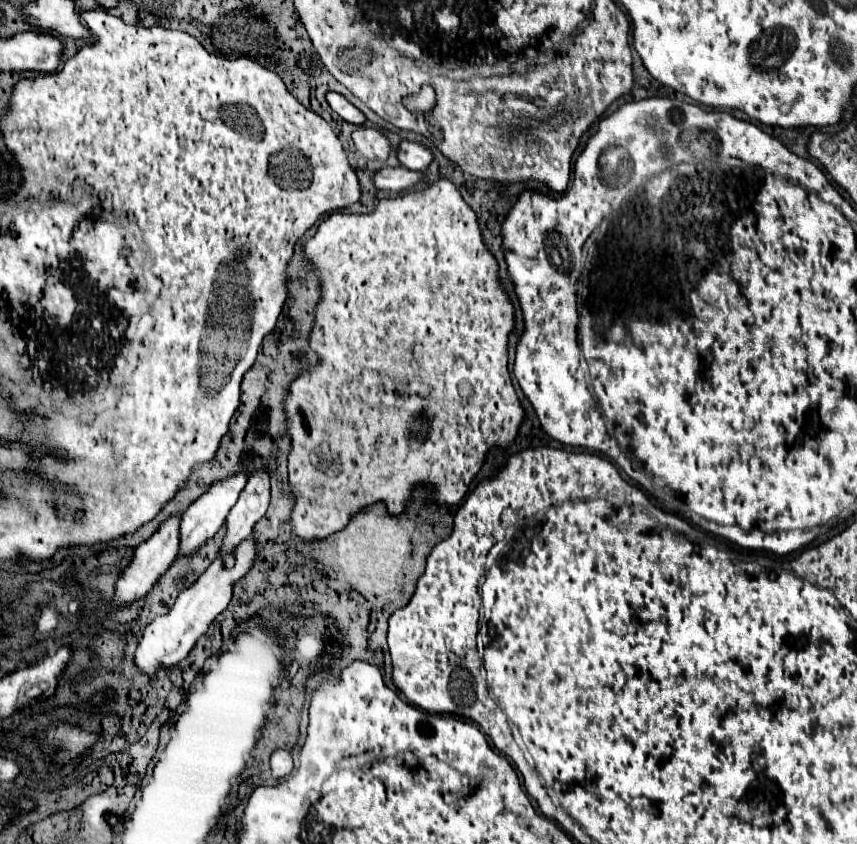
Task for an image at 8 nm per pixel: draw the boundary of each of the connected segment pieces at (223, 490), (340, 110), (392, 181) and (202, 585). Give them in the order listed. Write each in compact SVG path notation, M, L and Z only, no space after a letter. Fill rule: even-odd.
M238 472L238 474L234 474L234 476L228 476L226 480L216 482L214 486L208 488L206 494L202 494L202 496L184 512L182 522L180 522L180 546L178 546L178 556L184 556L184 558L196 556L196 552L220 530L220 526L224 524L226 514L228 514L230 508L236 504L240 490L246 486L246 480L248 480L246 472Z
M328 92L328 94L326 94L326 102L328 102L328 106L330 106L344 122L350 122L350 124L356 124L356 126L362 126L362 124L366 122L364 114L362 114L354 104L350 104L342 94L338 94L338 92Z
M402 166L398 168L380 168L378 172L372 174L372 182L376 190L388 190L388 192L400 192L406 190L408 186L414 186L422 180L424 174L420 172L410 172Z
M244 540L238 550L236 550L236 564L234 568L226 570L220 560L216 558L212 562L212 566L194 582L194 586L186 588L184 592L180 592L176 604L170 608L168 614L164 616L158 616L154 618L140 642L138 642L138 648L134 652L134 664L140 672L144 672L148 678L154 678L160 670L166 670L166 668L172 668L176 666L180 660L184 660L188 656L188 652L194 648L196 640L208 630L208 626L212 624L212 620L230 604L230 598L232 598L232 586L250 570L252 562L254 562L254 554L256 554L256 544L254 540Z

